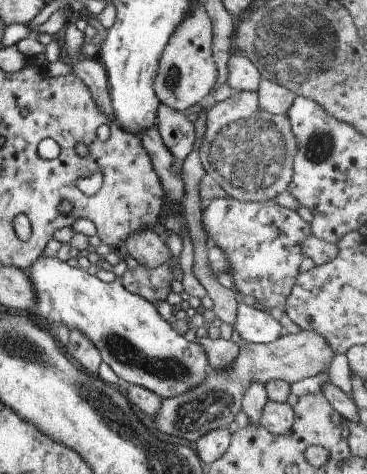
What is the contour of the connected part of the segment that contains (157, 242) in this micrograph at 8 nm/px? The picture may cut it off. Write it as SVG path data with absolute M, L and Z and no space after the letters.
M137 230L122 243L123 253L131 256L141 267L153 269L159 265L168 265L172 257L165 242L152 230Z

